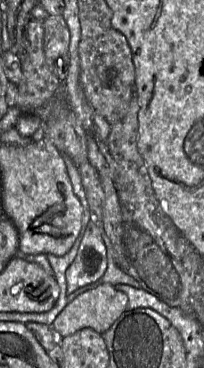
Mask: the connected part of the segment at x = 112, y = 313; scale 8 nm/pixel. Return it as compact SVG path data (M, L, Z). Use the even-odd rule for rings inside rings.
M103 283L69 302L51 325L58 338L92 328L102 334L126 311L128 297L112 284Z

